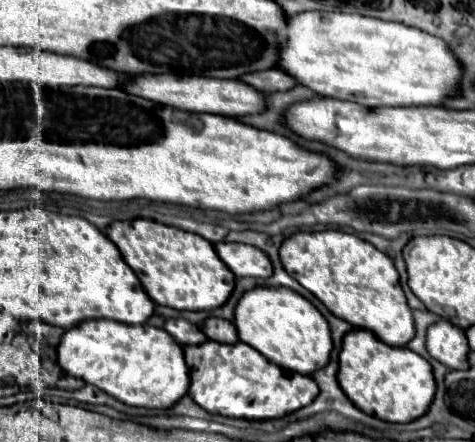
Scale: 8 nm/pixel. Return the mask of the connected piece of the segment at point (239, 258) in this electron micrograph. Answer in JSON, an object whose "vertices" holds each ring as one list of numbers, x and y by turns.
{"vertices":[[217,242,215,252,237,278,245,278,245,276,269,278,273,274,273,266,269,258,255,246]]}

